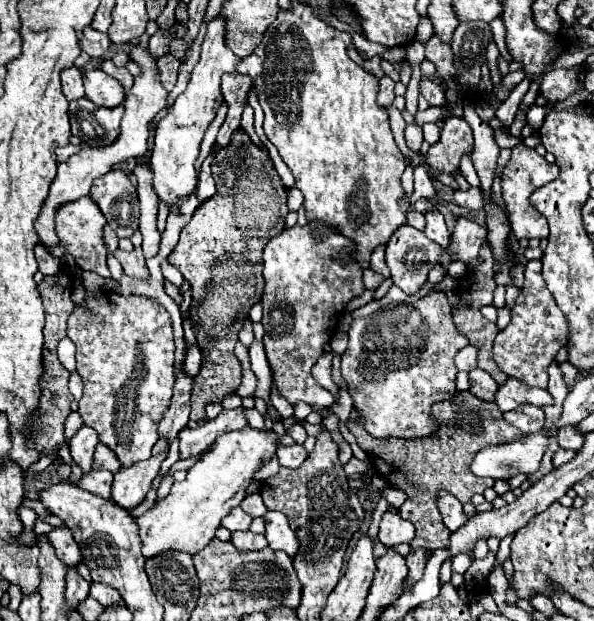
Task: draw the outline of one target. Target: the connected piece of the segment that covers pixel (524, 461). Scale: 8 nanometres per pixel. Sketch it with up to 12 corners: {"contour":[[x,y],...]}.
{"contour":[[545,430],[519,442],[477,452],[477,476],[509,480],[535,472],[545,452]]}

